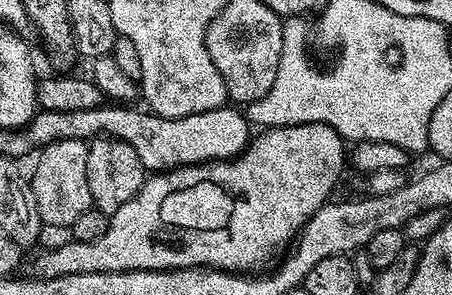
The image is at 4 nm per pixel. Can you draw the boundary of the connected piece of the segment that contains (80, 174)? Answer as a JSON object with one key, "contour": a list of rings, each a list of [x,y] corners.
{"contour":[[[60,139],[40,148],[41,156],[31,171],[35,205],[46,228],[72,228],[77,218],[83,217],[93,207],[91,189],[87,189],[87,153],[89,143],[83,139]]]}

